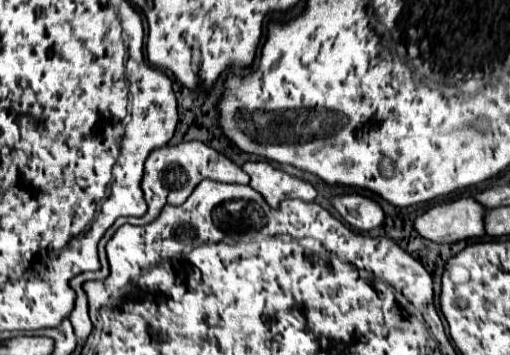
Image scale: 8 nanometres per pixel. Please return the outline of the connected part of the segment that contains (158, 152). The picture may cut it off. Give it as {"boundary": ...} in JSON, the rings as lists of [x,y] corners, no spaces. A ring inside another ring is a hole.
{"boundary":[[[194,140],[194,142],[180,142],[176,146],[156,148],[146,160],[144,176],[140,182],[148,204],[148,212],[140,218],[124,218],[124,222],[138,226],[152,222],[166,204],[182,204],[204,178],[214,182],[234,182],[234,184],[248,184],[250,180],[240,166],[236,166],[232,160],[228,160],[224,154],[216,152],[214,148],[206,146],[204,142]]]}

